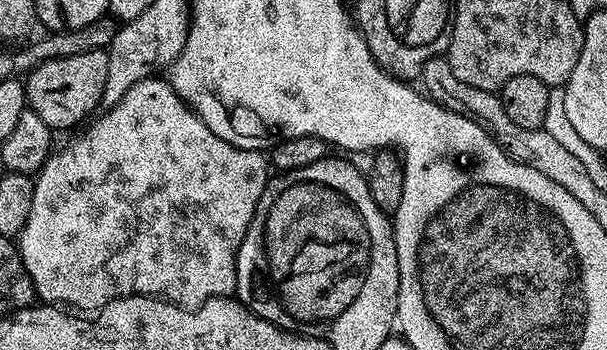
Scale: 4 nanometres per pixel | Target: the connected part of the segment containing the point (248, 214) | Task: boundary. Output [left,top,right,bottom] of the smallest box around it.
[17,75,269,311]

